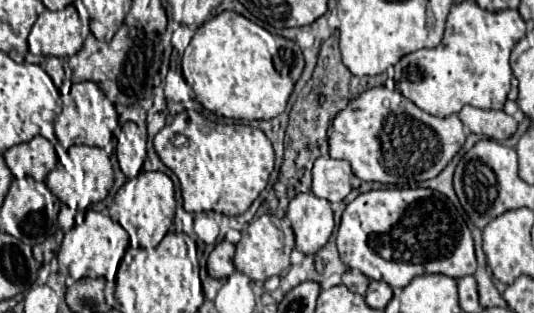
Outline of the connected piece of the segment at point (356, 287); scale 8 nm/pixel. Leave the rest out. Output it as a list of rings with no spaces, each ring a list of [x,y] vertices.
[[[346,271],[344,275],[342,275],[342,283],[350,289],[350,291],[354,291],[354,293],[358,293],[358,295],[364,295],[366,293],[366,289],[368,289],[368,283],[370,283],[370,279],[366,277],[366,275],[362,275],[360,271]]]

